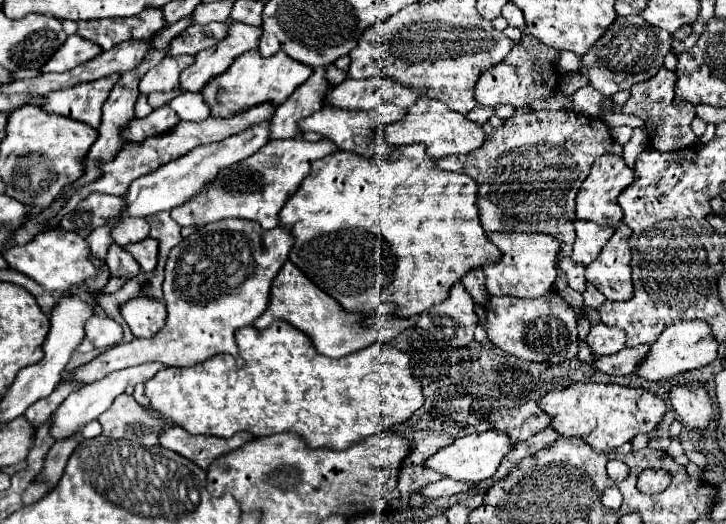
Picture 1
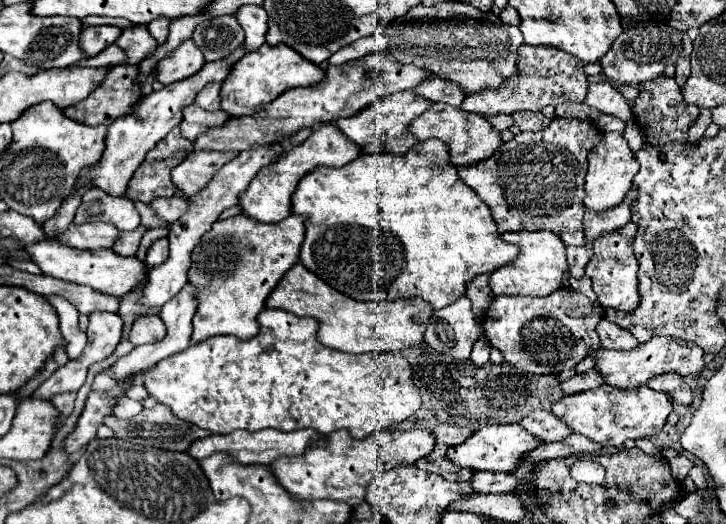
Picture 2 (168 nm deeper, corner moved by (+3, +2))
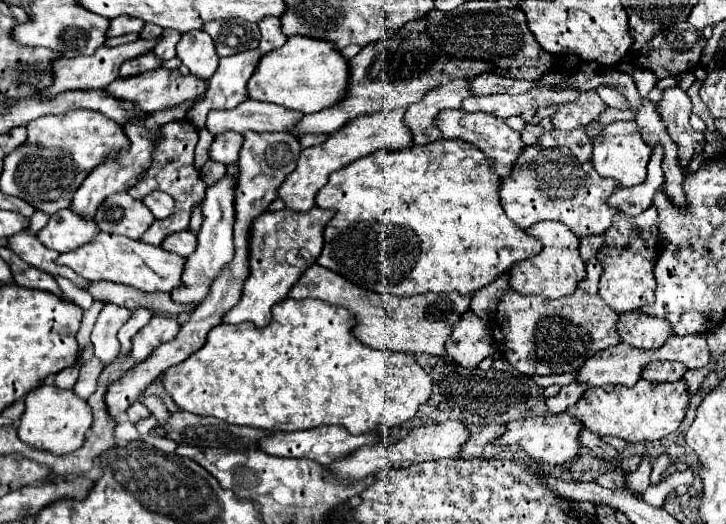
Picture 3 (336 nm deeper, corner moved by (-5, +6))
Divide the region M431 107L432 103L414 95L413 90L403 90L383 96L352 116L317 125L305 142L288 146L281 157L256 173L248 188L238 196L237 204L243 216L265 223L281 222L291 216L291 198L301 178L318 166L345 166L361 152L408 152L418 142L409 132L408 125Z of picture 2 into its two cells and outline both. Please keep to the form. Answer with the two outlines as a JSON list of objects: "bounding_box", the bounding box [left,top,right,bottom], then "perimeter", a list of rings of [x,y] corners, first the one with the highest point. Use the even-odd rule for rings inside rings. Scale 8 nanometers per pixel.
[{"bounding_box":[333,90,432,154],"perimeter":[[[403,90],[383,96],[381,100],[362,107],[356,114],[338,118],[333,123],[347,140],[360,148],[361,152],[404,154],[418,142],[409,132],[408,125],[431,107],[432,103],[414,95],[413,90]]]},{"bounding_box":[238,123,361,223],"perimeter":[[[334,123],[317,125],[305,142],[290,145],[285,153],[273,163],[263,166],[248,185],[248,188],[238,196],[238,206],[246,216],[258,222],[276,223],[291,216],[291,198],[294,195],[301,178],[318,166],[345,166],[361,153],[360,148],[347,140],[339,132]]]}]

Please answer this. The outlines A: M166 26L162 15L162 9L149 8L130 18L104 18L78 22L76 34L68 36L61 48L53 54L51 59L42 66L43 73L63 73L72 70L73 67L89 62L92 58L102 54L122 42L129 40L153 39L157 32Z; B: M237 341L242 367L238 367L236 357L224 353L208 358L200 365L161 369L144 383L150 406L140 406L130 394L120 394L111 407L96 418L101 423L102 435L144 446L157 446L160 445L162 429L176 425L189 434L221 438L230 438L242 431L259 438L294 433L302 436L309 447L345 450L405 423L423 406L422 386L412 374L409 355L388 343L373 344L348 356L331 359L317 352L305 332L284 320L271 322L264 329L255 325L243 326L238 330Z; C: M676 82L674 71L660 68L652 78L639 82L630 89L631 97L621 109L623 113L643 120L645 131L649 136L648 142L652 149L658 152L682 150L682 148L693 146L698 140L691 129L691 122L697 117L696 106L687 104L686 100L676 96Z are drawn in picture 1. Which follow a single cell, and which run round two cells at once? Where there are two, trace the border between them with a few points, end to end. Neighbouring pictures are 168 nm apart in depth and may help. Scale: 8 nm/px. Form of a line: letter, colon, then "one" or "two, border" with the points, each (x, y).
A: two, border (76, 33), (93, 41), (103, 50)
B: two, border (149, 406), (172, 419), (176, 424)
C: one

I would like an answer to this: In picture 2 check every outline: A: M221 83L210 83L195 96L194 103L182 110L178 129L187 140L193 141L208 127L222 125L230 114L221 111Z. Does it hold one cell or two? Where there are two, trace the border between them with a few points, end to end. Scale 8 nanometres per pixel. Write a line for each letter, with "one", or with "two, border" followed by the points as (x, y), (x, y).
A: two, border (192, 103), (203, 110), (220, 110)

